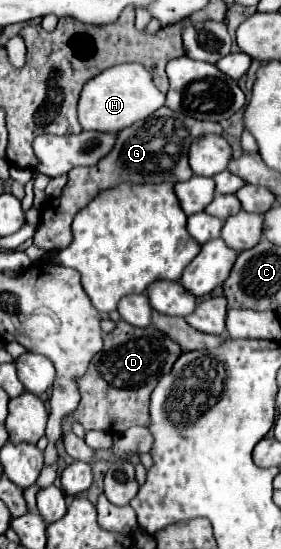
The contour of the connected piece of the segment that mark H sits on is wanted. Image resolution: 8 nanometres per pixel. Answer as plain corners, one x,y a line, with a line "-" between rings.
136,62
112,66
84,84
78,102
78,118
84,130
98,132
120,132
138,120
148,118
158,108
162,108
166,96
154,86
150,72

